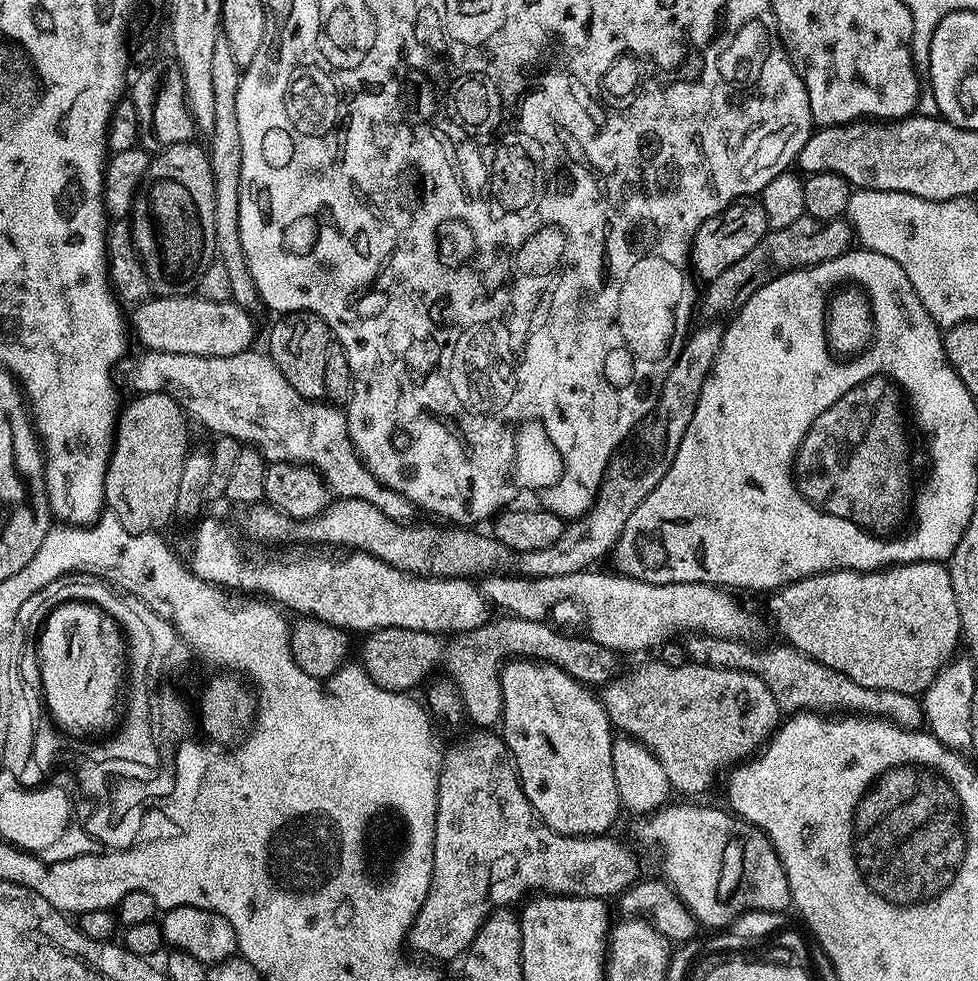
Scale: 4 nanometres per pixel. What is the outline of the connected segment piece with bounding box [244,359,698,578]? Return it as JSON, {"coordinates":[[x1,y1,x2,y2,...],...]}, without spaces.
{"coordinates":[[679,359,674,362,674,366,670,366,666,382,662,382,658,402,634,433,636,445,617,451,608,463,592,508,583,516,565,523,562,538,558,538,554,546,546,546,546,550,515,553,499,544,491,535,483,536,480,530,443,532,428,524,404,523,386,518,386,514,368,502,339,498,333,499,325,512,309,520,292,520,264,502,253,504,245,511,248,513,244,516,244,528,254,539,269,540,272,544,288,540,284,542,303,542,308,546,327,546,332,550,365,552,411,576,483,578,489,574,513,572,529,578,554,578,591,569,595,560,603,556,605,559,615,548,626,526,626,518,630,518,630,514,638,510,638,502,642,502,646,494,655,490,662,478,666,478,666,470,670,462,674,462,678,446,682,446,686,426,690,426,690,418,694,418,694,406,698,406,698,376,696,380,695,370,684,368,684,363,683,359]]}

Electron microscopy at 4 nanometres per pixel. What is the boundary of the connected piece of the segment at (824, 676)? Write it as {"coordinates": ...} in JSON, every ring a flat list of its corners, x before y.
{"coordinates":[[692,634,687,639,683,641,683,645,691,663,742,670,762,678,762,682,766,682,766,690,774,694,774,702,778,702,781,713,825,712,878,716,881,720,892,720,903,728,915,729,925,723,924,705,917,697,892,690,874,690,868,686,858,686,854,678,846,678,846,674,838,674,838,670,822,666,783,642,777,643,777,648,755,648,755,643,752,642,703,634]]}

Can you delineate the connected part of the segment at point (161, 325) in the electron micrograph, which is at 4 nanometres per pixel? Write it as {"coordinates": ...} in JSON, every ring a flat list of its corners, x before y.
{"coordinates":[[197,294,186,296,156,296,149,298,133,309,130,326,133,335,149,352,166,354,194,354,195,356,233,356,249,351,256,336,256,324,247,307,232,303,231,299,214,302,201,298]]}

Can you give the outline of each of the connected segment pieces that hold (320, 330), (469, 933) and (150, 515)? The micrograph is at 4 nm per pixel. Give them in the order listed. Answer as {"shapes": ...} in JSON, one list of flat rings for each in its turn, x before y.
{"shapes":[[[290,312,279,317,280,320,268,332,267,355,282,370,286,382,302,394,302,398,315,400,317,402,325,399,326,390,326,354,328,348,333,344,333,337,330,335,328,327,313,316,311,312]],[[492,730,472,731,465,744,454,745,442,756,432,889,407,938,410,948,412,944,414,951,436,960,463,957,484,919,498,906,519,905,537,890,561,896,616,898,638,879,635,854,611,840,611,835,563,836,541,822,522,790,503,739]],[[146,392,137,395,123,405,116,422,116,435,112,442,112,457,104,479,104,503,107,511,136,536,147,532,164,530,176,516,178,485,182,478,182,462,186,462,190,451,186,413,180,401,170,398,165,392]]]}

